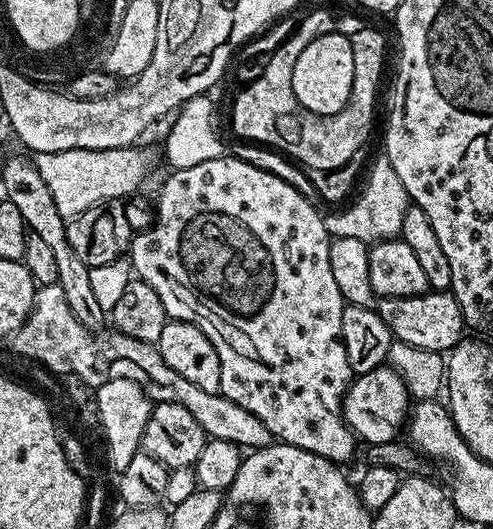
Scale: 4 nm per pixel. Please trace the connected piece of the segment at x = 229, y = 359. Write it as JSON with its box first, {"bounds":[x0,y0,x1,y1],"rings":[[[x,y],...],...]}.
{"bounds":[128,159,356,465],"rings":[[[213,159],[200,161],[200,165],[192,165],[188,169],[174,169],[169,172],[166,184],[158,195],[158,216],[147,231],[139,230],[130,242],[128,260],[133,274],[146,282],[156,291],[167,316],[170,319],[188,321],[196,325],[206,334],[208,341],[216,349],[220,357],[221,395],[228,401],[236,401],[240,409],[248,409],[264,421],[264,425],[275,440],[296,445],[300,449],[308,449],[320,457],[330,459],[333,463],[346,465],[354,455],[356,436],[346,423],[342,414],[342,400],[352,382],[352,372],[348,365],[348,353],[342,340],[342,308],[344,300],[336,280],[332,278],[332,265],[328,265],[328,249],[332,236],[326,228],[323,212],[318,212],[296,188],[285,183],[278,175],[257,167],[254,163],[245,163],[242,159]]]}

